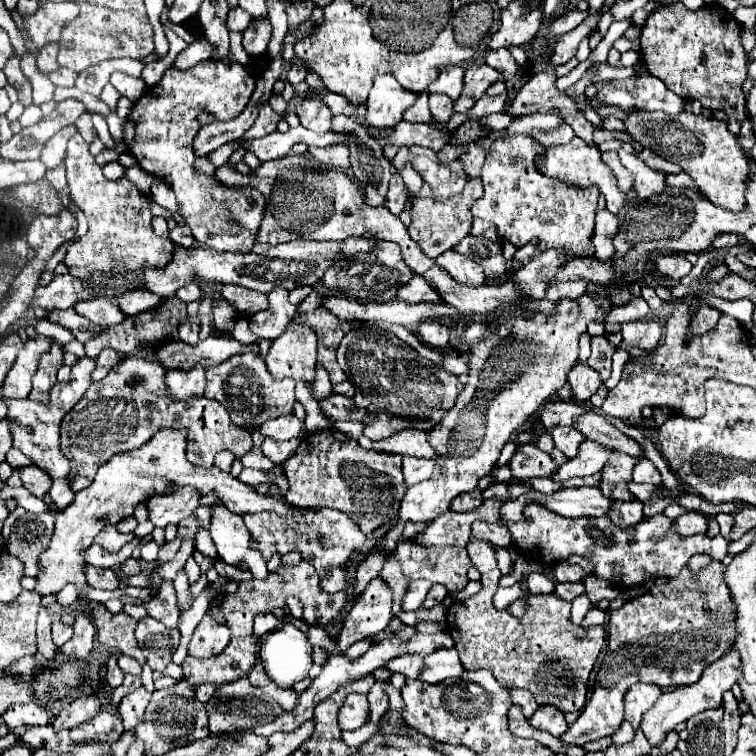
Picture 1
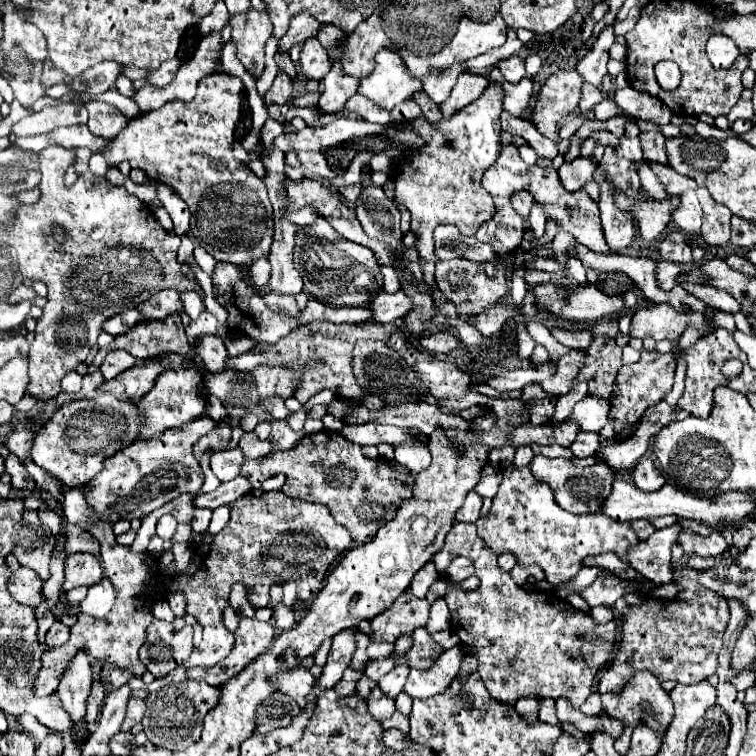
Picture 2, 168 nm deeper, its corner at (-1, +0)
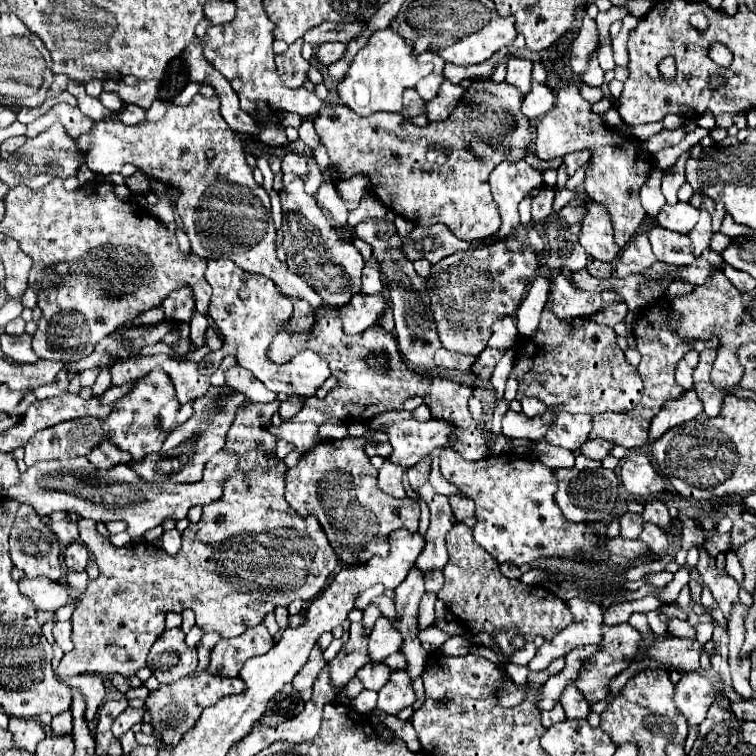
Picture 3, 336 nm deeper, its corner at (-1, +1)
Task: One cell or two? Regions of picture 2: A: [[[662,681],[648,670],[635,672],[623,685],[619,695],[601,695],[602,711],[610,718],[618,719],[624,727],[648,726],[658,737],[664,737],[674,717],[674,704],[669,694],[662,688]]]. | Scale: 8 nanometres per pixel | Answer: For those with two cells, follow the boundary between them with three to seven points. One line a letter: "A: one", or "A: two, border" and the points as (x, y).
A: one

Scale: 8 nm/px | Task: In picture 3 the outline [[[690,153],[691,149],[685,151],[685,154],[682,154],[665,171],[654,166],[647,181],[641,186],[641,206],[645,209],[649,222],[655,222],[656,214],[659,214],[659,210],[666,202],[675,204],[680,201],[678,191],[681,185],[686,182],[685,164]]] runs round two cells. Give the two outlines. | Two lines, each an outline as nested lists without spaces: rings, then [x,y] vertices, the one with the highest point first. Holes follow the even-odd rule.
[[[691,149],[685,151],[684,155],[682,154],[673,165],[667,167],[664,171],[662,178],[662,192],[666,202],[669,204],[675,204],[680,201],[680,199],[678,199],[678,191],[681,185],[686,182],[685,164],[687,159],[689,159],[690,153]]]
[[[654,166],[647,181],[641,186],[641,206],[645,209],[649,222],[655,222],[656,214],[659,214],[659,210],[666,203],[662,192],[663,175],[664,171]]]

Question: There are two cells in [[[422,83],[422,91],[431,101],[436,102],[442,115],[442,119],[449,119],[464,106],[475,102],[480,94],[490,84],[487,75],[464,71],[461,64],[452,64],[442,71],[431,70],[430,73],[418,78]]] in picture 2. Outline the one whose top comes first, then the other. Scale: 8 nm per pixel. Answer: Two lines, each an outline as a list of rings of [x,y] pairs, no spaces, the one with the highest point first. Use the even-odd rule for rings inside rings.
[[[452,64],[442,71],[431,70],[418,79],[422,83],[422,91],[426,97],[436,104],[441,104],[448,98],[449,93],[455,87],[459,73],[464,72],[461,64]]]
[[[464,71],[459,73],[455,87],[448,98],[439,104],[442,119],[449,119],[464,106],[475,102],[490,84],[487,75]]]

